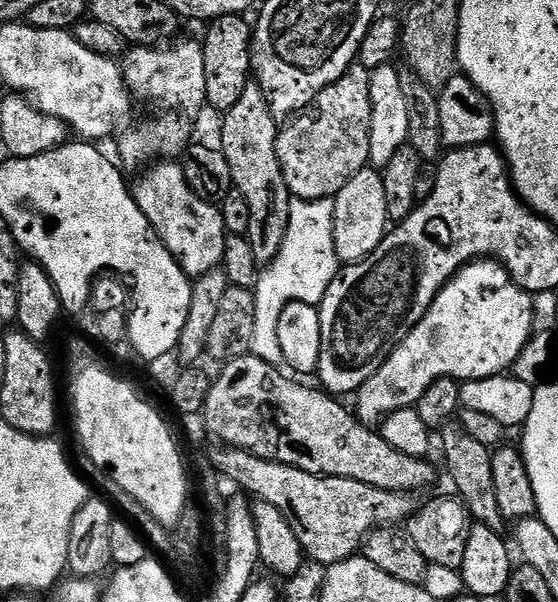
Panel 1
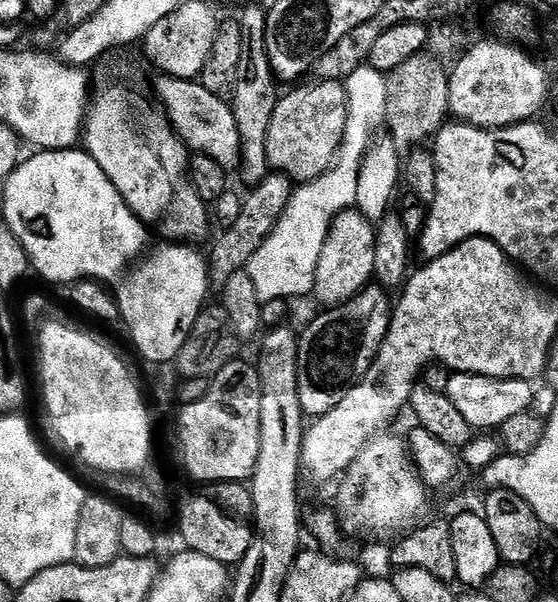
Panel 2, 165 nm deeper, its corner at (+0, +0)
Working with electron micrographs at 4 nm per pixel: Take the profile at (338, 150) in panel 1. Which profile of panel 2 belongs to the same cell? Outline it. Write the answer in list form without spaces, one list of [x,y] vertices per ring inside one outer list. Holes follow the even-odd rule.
[[[317,79],[315,83],[308,84],[305,88],[296,88],[285,96],[283,93],[277,99],[274,118],[270,118],[270,134],[266,138],[269,169],[273,173],[287,176],[293,182],[313,180],[331,168],[344,146],[344,131],[348,129],[347,87],[339,80]]]

